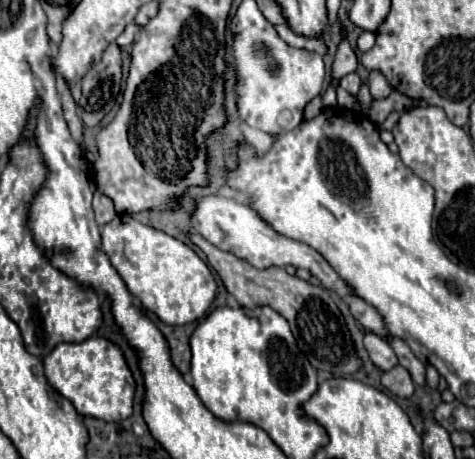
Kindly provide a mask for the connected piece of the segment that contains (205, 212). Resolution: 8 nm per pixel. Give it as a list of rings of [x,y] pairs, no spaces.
[[[206,196],[198,202],[196,206],[196,212],[192,216],[192,226],[196,228],[198,234],[202,234],[206,240],[210,240],[214,246],[218,246],[220,250],[226,250],[226,252],[232,252],[236,254],[238,258],[250,262],[252,266],[256,268],[268,268],[268,266],[286,266],[286,264],[292,264],[294,268],[306,268],[312,272],[312,276],[316,276],[326,288],[334,290],[342,300],[344,304],[350,308],[352,316],[370,332],[374,334],[380,334],[384,340],[388,340],[388,344],[392,346],[392,350],[396,352],[398,356],[398,364],[404,366],[410,376],[414,378],[416,386],[424,386],[426,384],[426,364],[420,362],[410,346],[406,342],[402,342],[402,338],[394,338],[388,330],[386,330],[386,324],[382,320],[382,316],[378,314],[378,310],[374,310],[370,304],[366,304],[356,292],[352,286],[348,286],[338,274],[336,270],[324,260],[322,254],[318,254],[314,248],[310,248],[308,244],[304,242],[298,242],[298,240],[292,240],[292,238],[286,238],[282,234],[278,234],[268,222],[264,222],[252,208],[248,206],[242,206],[242,204],[236,204],[228,198],[222,198],[222,196]]]

